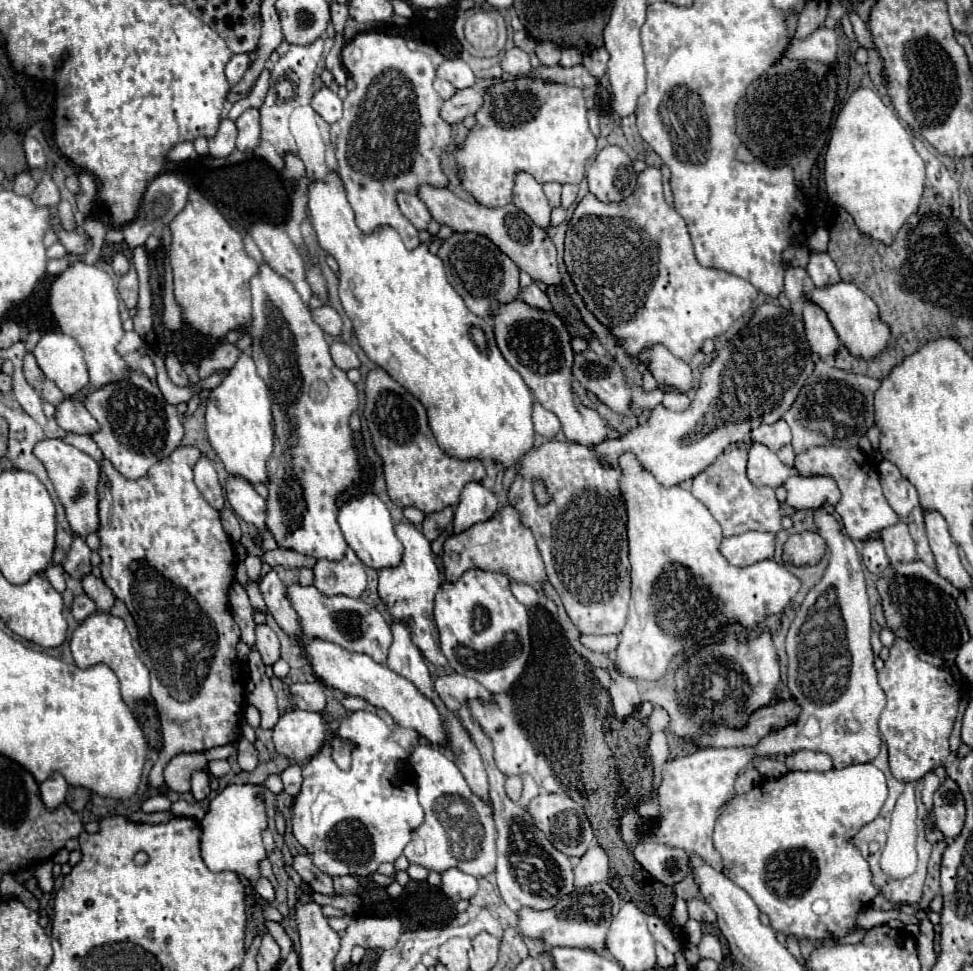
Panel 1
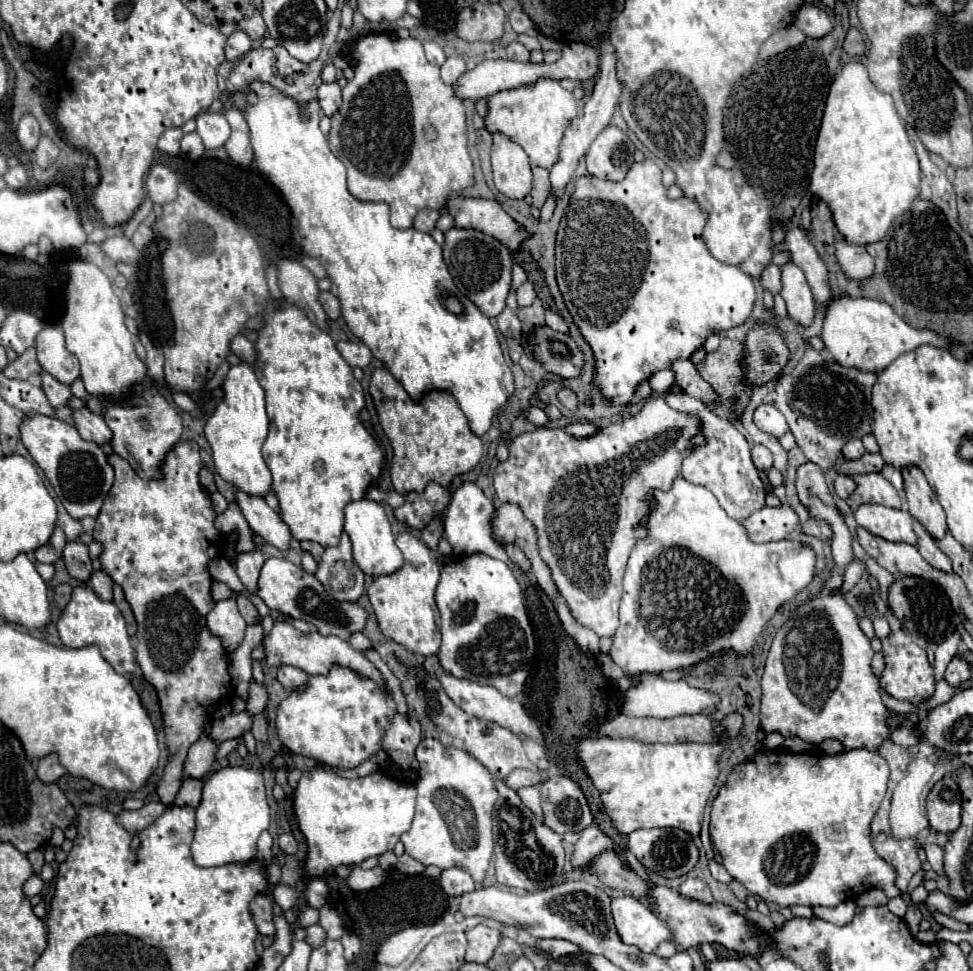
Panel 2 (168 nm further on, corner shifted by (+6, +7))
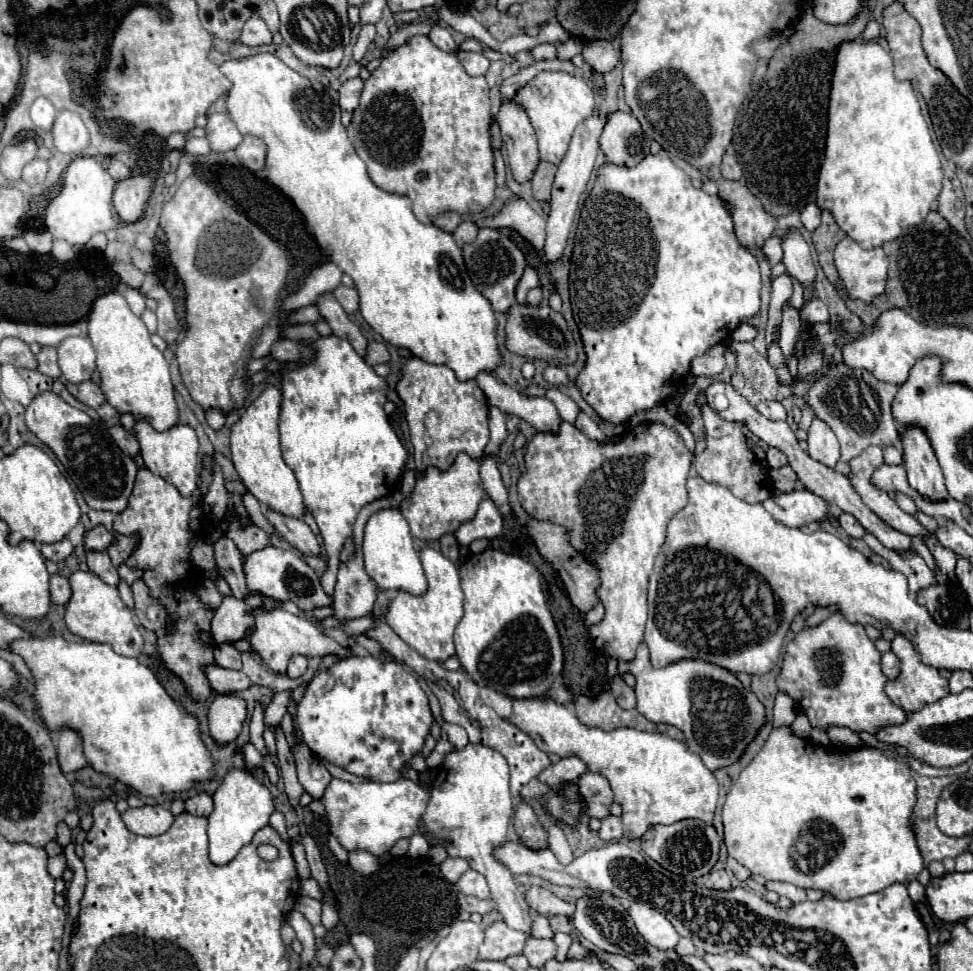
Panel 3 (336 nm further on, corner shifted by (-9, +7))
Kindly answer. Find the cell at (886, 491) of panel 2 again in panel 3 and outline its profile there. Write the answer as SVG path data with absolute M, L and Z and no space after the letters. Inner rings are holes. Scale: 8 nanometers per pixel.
M900 492L892 494L892 498L896 500L896 504L898 504L904 512L908 512L908 514L916 514L916 504L912 502L912 498L908 498L906 494L900 494Z

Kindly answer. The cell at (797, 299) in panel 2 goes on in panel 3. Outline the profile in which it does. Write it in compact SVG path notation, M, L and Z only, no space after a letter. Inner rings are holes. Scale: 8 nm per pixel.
M790 230L782 242L784 266L792 278L796 278L804 290L814 292L816 268L810 258L810 248L798 230Z

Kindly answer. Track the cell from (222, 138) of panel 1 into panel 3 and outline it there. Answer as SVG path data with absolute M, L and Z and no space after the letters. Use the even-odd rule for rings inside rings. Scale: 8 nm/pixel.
M210 114L206 124L206 138L214 152L228 152L234 150L242 142L242 134L236 130L236 124L228 114Z

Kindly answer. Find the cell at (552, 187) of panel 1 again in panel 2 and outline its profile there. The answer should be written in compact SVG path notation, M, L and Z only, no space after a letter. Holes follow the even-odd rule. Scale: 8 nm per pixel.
M533 168L533 188L525 196L529 206L541 208L549 196L549 172L545 168Z

